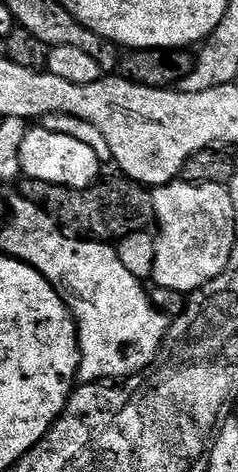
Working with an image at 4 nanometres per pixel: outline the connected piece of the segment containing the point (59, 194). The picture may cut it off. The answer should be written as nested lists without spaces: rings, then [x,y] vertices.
[[[25,177],[20,180],[20,194],[30,199],[35,206],[42,207],[66,232],[74,236],[116,241],[133,231],[146,230],[155,219],[150,192],[132,179],[116,178],[106,183],[98,181],[92,187],[64,187],[58,183]]]

